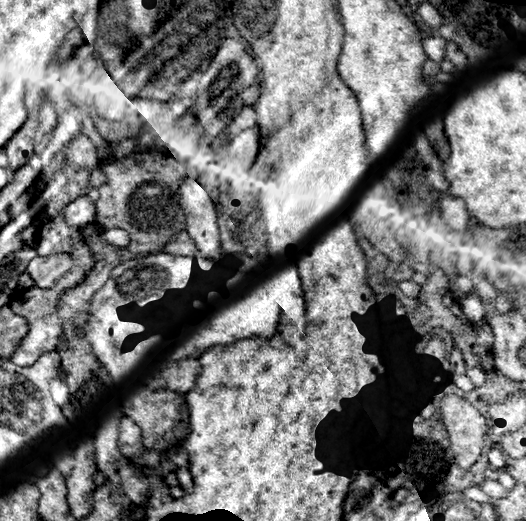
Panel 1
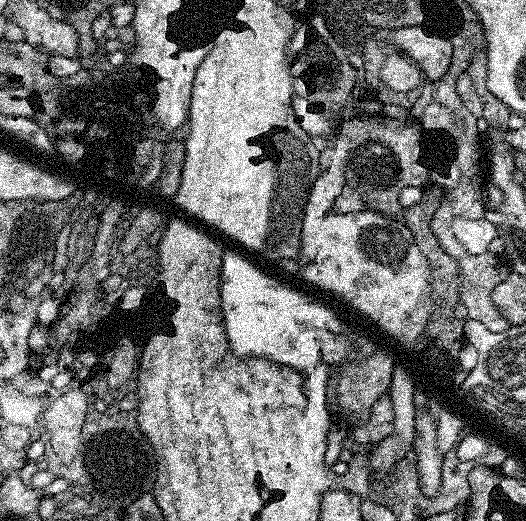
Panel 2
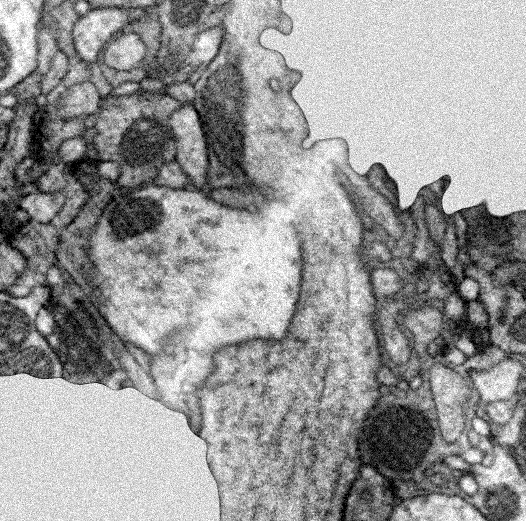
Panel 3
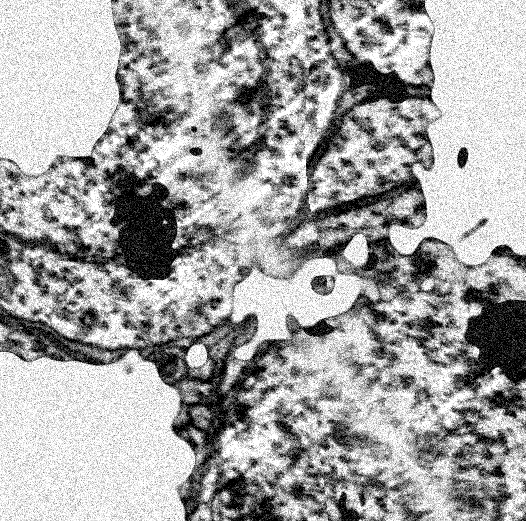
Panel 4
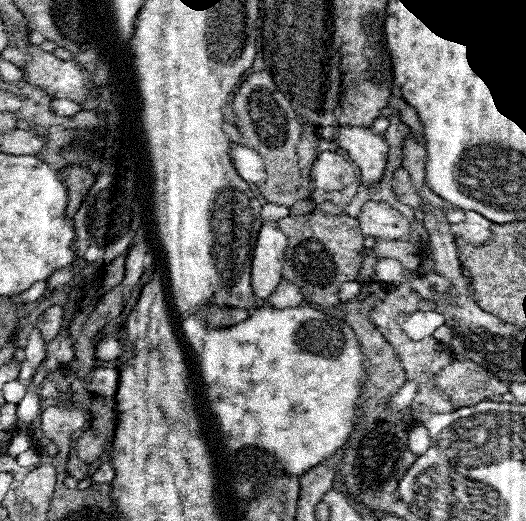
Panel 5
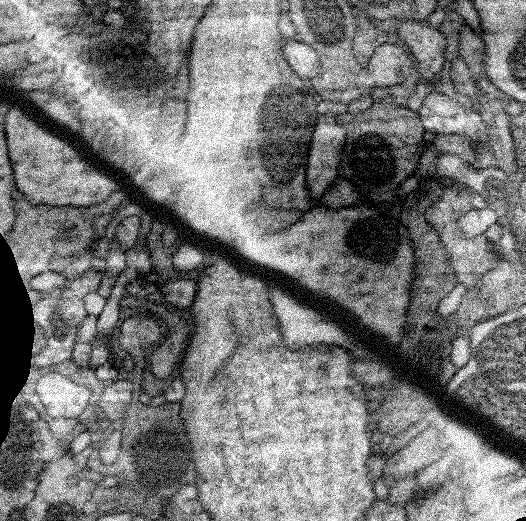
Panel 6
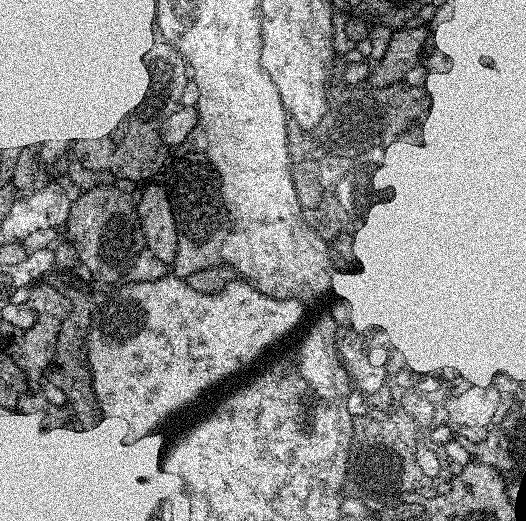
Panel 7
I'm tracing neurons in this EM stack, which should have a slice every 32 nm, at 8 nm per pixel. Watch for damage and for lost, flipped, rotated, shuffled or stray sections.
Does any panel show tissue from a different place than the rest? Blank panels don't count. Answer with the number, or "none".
4

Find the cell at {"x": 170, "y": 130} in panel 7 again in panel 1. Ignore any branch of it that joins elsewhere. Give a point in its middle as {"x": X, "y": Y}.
{"x": 242, "y": 152}

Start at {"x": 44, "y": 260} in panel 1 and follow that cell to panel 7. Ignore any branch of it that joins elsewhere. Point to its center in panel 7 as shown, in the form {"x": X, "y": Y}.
{"x": 19, "y": 315}

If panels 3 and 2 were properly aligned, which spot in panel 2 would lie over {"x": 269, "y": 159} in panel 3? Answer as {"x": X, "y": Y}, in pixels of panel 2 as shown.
{"x": 242, "y": 227}

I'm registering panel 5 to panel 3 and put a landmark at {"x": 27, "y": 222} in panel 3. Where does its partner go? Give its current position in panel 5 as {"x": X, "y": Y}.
{"x": 436, "y": 339}

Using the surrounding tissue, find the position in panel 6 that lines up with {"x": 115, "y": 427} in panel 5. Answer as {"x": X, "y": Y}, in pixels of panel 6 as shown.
{"x": 188, "y": 342}

